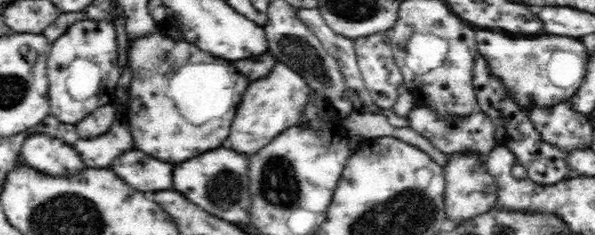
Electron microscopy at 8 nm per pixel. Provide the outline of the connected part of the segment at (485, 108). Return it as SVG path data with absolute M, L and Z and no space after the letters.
M478 54L476 57L473 85L479 102L479 111L485 113L497 126L494 138L496 144L506 145L513 151L516 163L523 165L527 170L528 178L538 184L554 184L561 179L570 177L571 168L567 165L567 152L549 144L543 140L541 135L534 129L530 117L522 111L512 99L508 99L507 90L503 84L489 72L485 58Z

